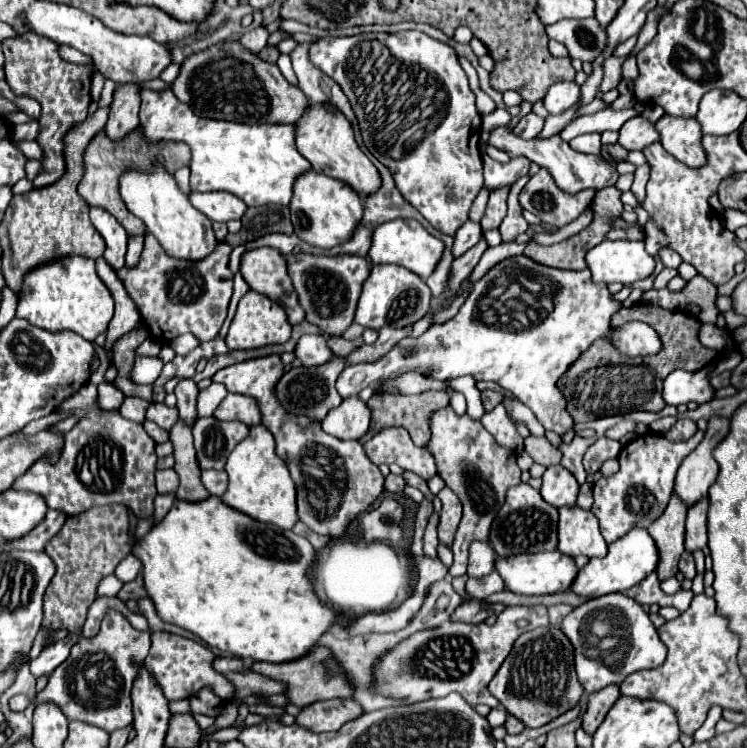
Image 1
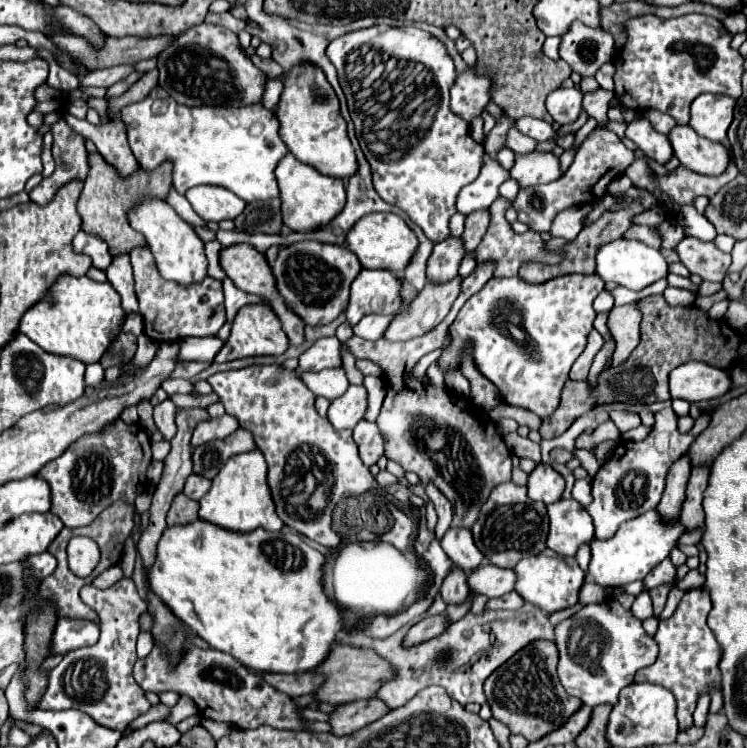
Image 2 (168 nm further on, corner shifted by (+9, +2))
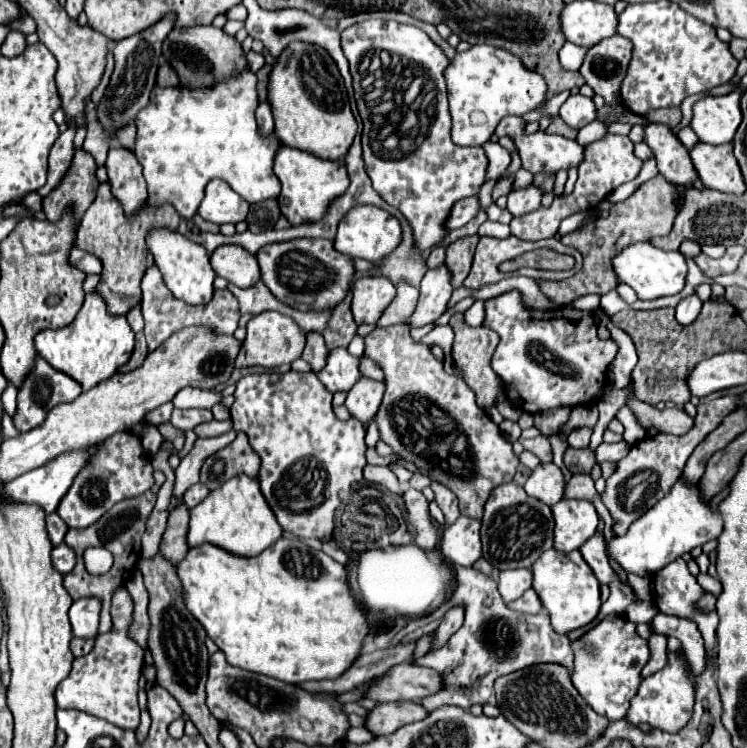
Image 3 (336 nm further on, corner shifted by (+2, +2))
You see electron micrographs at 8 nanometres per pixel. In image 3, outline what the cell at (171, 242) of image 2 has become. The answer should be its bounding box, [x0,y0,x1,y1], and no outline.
[148,230,214,306]

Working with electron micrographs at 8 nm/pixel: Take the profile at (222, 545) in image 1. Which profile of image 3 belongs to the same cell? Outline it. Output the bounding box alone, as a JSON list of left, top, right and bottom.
[176,538,368,684]

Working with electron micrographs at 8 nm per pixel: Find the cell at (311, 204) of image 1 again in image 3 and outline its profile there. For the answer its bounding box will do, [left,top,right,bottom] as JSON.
[274,146,348,226]

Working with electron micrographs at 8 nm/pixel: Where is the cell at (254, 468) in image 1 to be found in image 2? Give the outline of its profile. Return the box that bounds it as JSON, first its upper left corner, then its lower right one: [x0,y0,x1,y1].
[199,450,283,530]

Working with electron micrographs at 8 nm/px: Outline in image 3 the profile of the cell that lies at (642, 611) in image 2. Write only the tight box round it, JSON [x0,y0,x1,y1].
[624,600,658,624]

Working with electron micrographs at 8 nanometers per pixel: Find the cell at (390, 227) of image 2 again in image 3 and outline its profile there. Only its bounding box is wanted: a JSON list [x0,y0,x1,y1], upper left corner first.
[334,206,400,262]

